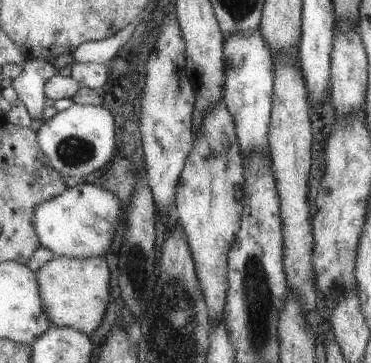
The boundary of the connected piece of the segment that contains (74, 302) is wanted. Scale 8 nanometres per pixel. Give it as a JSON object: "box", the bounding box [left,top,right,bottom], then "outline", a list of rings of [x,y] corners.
{"box":[34,257,108,338],"outline":[[[53,257],[34,272],[34,280],[46,320],[54,327],[70,327],[92,338],[92,330],[100,324],[100,318],[108,302],[108,257],[70,259]]]}

